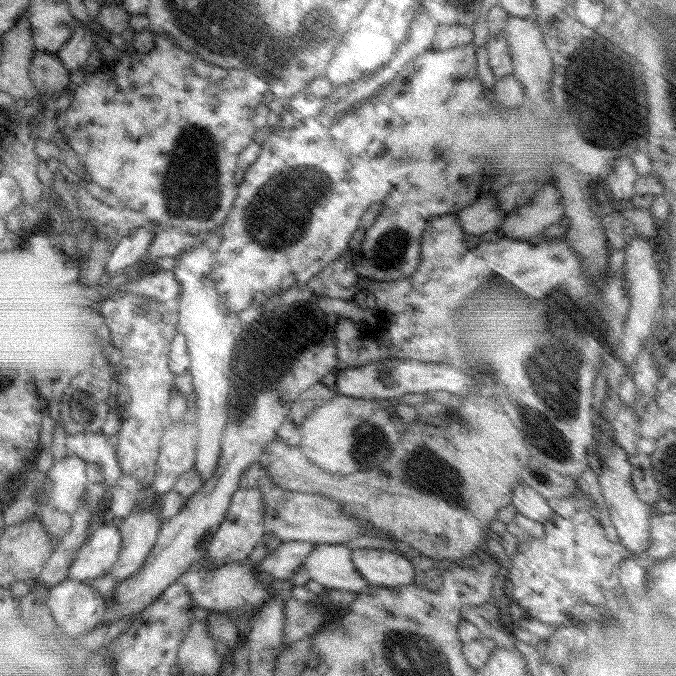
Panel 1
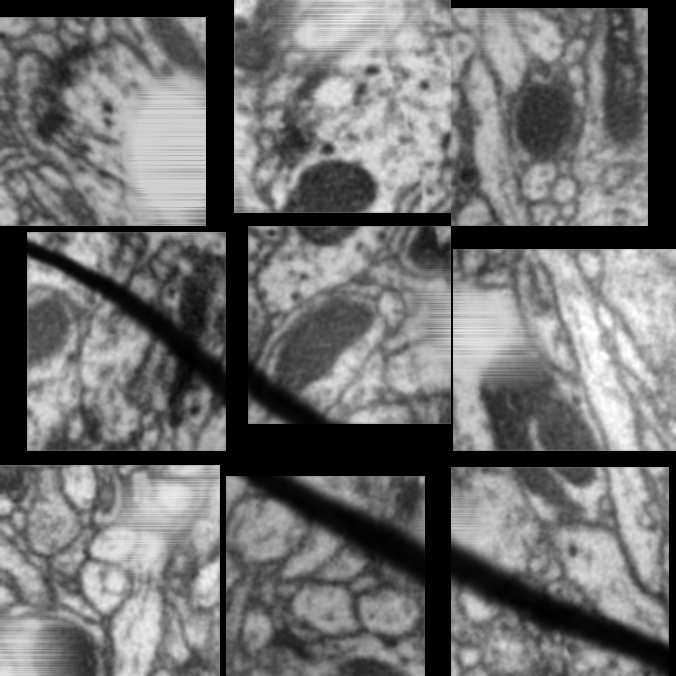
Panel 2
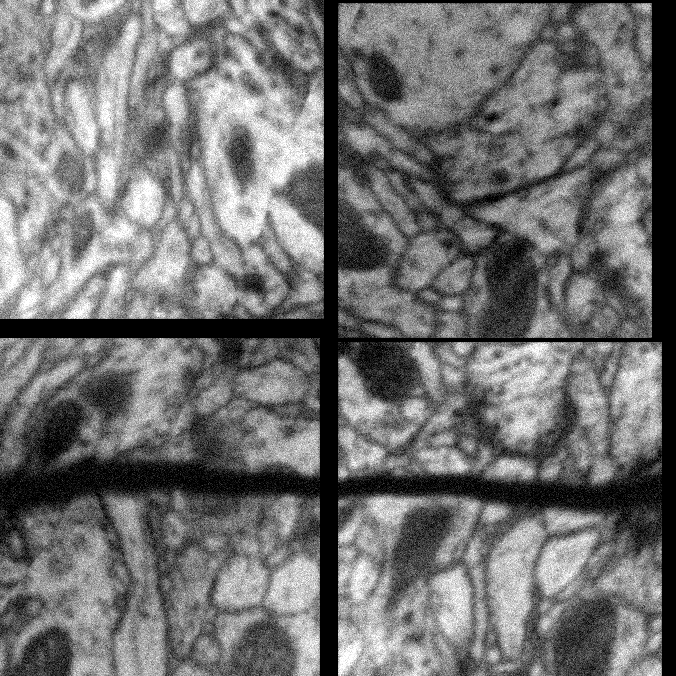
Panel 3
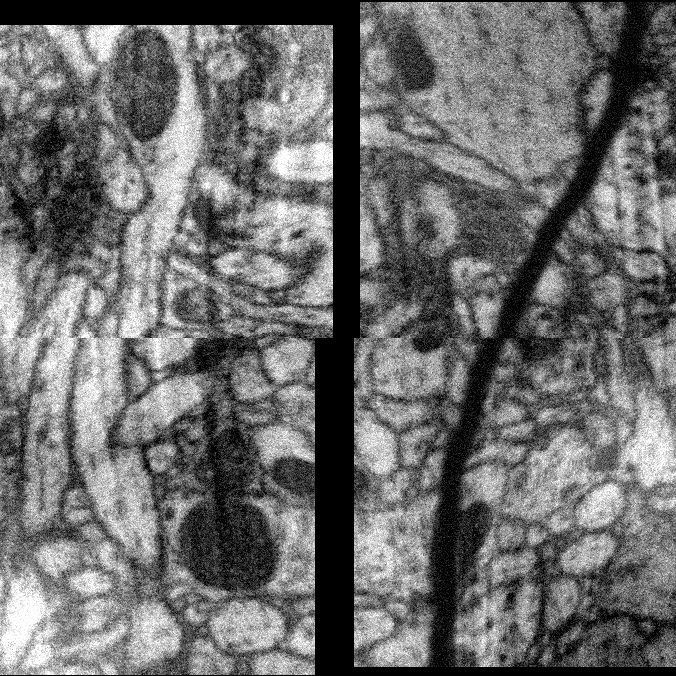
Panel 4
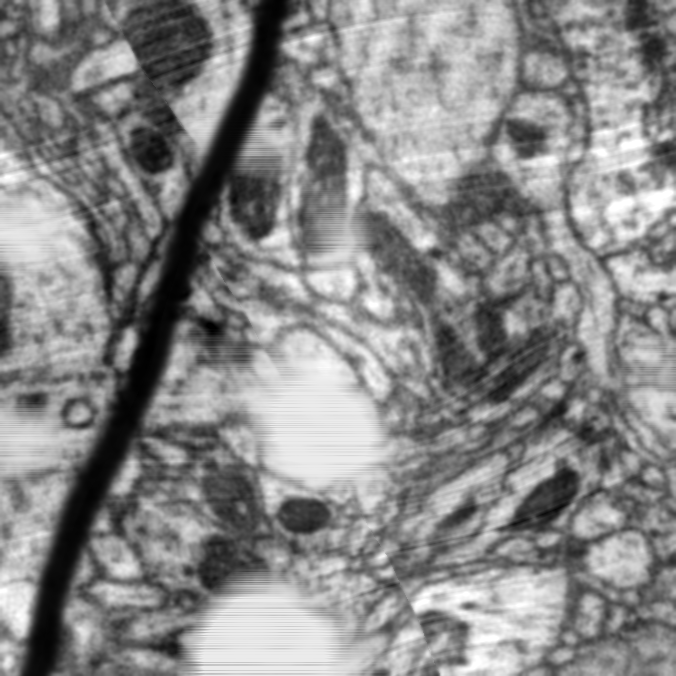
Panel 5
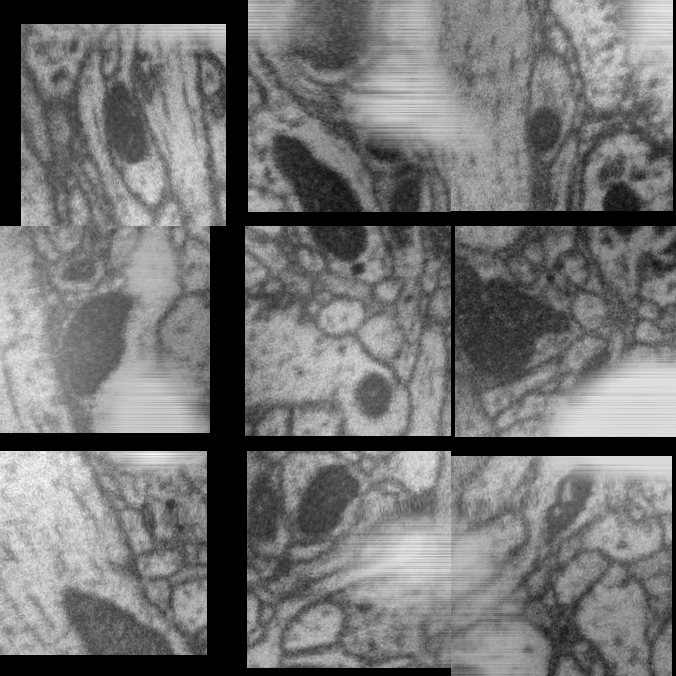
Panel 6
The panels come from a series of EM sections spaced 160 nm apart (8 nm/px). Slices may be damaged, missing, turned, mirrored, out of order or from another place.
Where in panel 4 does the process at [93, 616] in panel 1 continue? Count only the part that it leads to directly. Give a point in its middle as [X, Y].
[563, 595]

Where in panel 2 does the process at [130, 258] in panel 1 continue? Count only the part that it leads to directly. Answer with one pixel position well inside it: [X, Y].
[210, 241]

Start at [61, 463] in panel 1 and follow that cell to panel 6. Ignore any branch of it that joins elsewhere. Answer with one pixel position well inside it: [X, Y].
[577, 578]

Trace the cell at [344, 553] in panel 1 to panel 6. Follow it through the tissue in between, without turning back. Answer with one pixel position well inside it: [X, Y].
[318, 627]

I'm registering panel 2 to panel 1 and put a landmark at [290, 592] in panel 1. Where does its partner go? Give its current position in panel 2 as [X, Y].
[274, 627]

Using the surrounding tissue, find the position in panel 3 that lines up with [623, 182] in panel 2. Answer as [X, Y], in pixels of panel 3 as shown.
[5, 168]

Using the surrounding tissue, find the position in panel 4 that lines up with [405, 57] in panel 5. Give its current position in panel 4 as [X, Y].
[489, 101]

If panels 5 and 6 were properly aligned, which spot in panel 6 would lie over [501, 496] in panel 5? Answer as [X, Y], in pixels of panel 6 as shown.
[509, 518]

